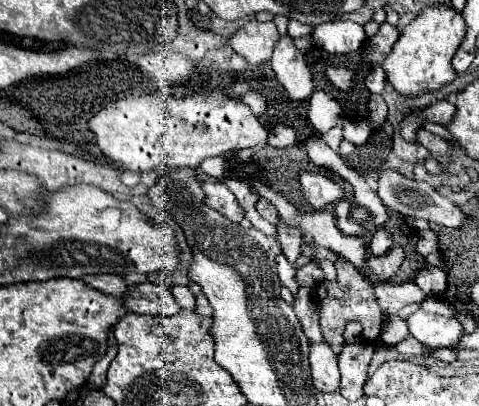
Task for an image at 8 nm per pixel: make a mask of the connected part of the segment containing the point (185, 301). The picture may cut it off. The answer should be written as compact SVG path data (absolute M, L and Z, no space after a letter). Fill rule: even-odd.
M173 286L171 288L173 298L177 300L177 304L185 310L193 310L195 308L195 296L191 294L191 290L187 286Z

